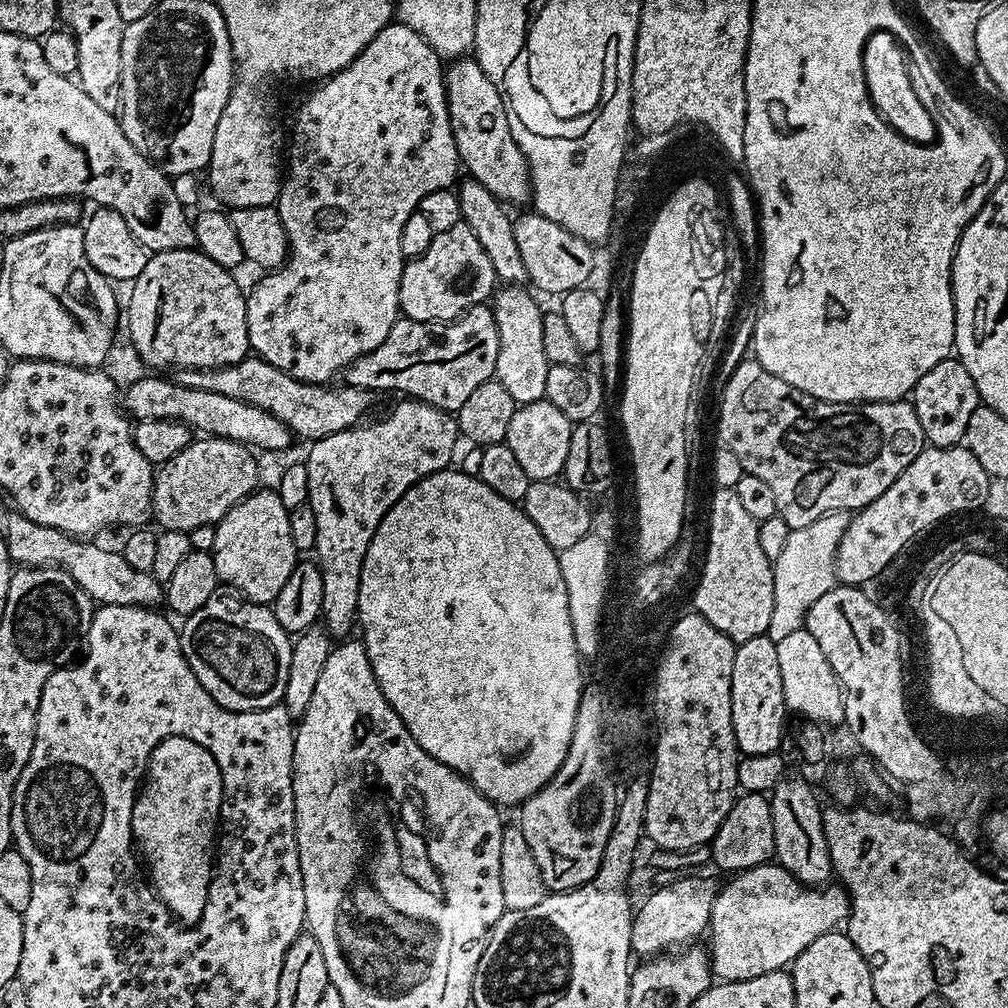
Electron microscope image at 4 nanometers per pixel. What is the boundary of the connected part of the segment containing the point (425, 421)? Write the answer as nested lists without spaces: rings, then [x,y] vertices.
[[[404,398],[400,405],[385,418],[381,424],[368,428],[353,446],[356,456],[336,456],[336,436],[326,436],[311,445],[306,465],[308,467],[307,503],[316,516],[315,559],[320,571],[324,573],[323,619],[329,633],[348,632],[354,628],[357,619],[356,599],[360,589],[360,567],[366,558],[366,550],[378,530],[384,515],[418,481],[432,472],[443,472],[449,467],[448,459],[452,456],[452,447],[458,441],[458,424],[449,413],[426,404],[415,398]]]

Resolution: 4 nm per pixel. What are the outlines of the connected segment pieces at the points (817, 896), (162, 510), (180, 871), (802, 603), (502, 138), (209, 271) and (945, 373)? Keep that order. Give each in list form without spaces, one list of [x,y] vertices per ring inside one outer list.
[[[769,862],[759,864],[756,868],[747,868],[729,880],[732,881],[725,883],[716,896],[710,923],[711,969],[721,981],[749,980],[758,974],[787,969],[798,958],[798,954],[802,954],[802,950],[806,950],[806,946],[814,942],[814,938],[833,931],[847,921],[850,901],[843,887],[805,886],[781,868],[779,863]]]
[[[215,434],[209,435],[207,438],[196,438],[173,460],[167,460],[162,465],[154,476],[150,505],[151,511],[153,513],[156,511],[156,520],[161,524],[159,526],[161,529],[173,528],[179,532],[190,534],[203,524],[215,526],[228,515],[233,504],[240,503],[257,487],[256,460],[239,444],[240,442],[236,438],[228,439]]]
[[[171,736],[152,752],[148,760],[146,780],[147,783],[139,789],[132,811],[132,834],[135,843],[148,859],[148,868],[152,871],[150,880],[159,903],[165,904],[181,925],[195,926],[202,918],[214,871],[214,841],[218,836],[220,801],[224,799],[220,768],[202,745],[187,740],[185,736]]]
[[[828,513],[816,519],[810,526],[791,529],[788,533],[786,544],[780,556],[773,561],[772,573],[774,574],[774,611],[770,618],[770,626],[766,635],[777,644],[787,637],[804,628],[804,620],[813,603],[837,585],[836,579],[836,550],[840,533],[840,521],[837,513]]]
[[[456,58],[443,73],[444,91],[448,97],[448,115],[452,118],[452,133],[461,165],[467,175],[476,180],[497,198],[509,196],[516,200],[530,192],[528,163],[517,148],[506,118],[498,86],[490,82],[489,72],[482,70],[475,58]]]
[[[179,248],[169,252],[158,252],[155,255],[159,260],[164,260],[164,264],[168,264],[168,268],[164,268],[164,320],[160,320],[160,336],[156,336],[156,352],[160,352],[160,360],[173,360],[176,368],[180,370],[182,368],[215,370],[230,364],[236,364],[239,360],[245,359],[250,352],[248,342],[248,302],[245,293],[241,292],[239,286],[233,280],[233,273],[229,269],[222,267],[218,262],[214,262],[208,256],[205,256],[199,250]]]
[[[949,358],[938,362],[938,366],[926,370],[926,374],[918,378],[910,393],[910,403],[918,414],[925,441],[933,448],[949,448],[964,440],[970,414],[981,407],[982,401],[966,366],[962,366],[959,359]]]

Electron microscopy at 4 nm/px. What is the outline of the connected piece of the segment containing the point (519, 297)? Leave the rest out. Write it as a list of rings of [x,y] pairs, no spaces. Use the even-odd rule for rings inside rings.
[[[500,286],[490,300],[492,320],[496,323],[500,339],[495,379],[506,386],[506,394],[510,394],[517,405],[533,404],[535,400],[545,399],[546,374],[550,365],[542,346],[544,312],[536,305],[535,298],[527,287]]]

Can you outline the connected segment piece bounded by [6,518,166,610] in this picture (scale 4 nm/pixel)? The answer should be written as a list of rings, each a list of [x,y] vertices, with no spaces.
[[[15,518],[8,524],[8,559],[20,566],[39,568],[41,566],[56,566],[65,569],[76,580],[76,584],[93,601],[100,604],[125,604],[126,606],[155,609],[156,603],[166,596],[161,581],[152,577],[151,572],[134,570],[124,561],[119,551],[108,551],[97,548],[95,543],[84,545],[79,539],[73,538],[67,532],[60,532],[50,526],[42,526],[33,520]]]

